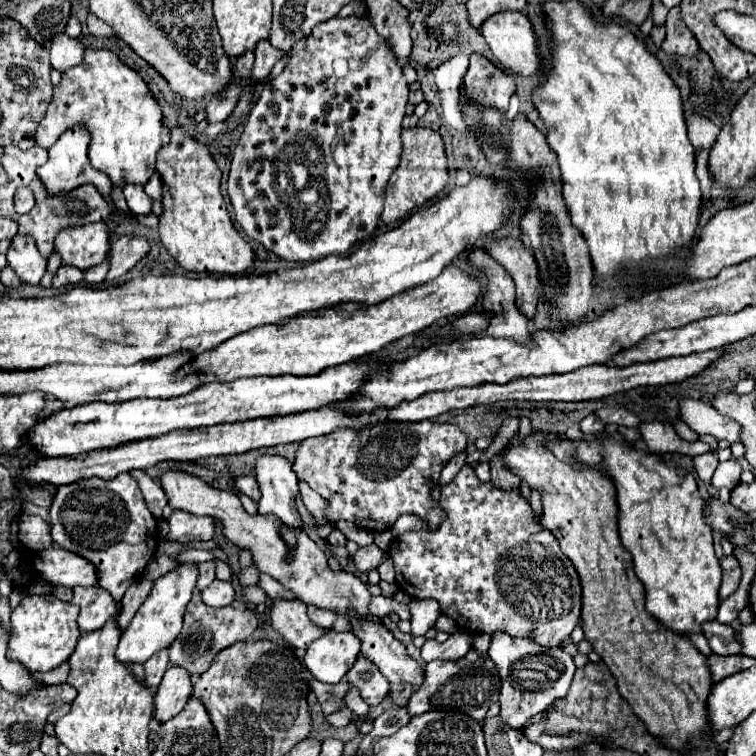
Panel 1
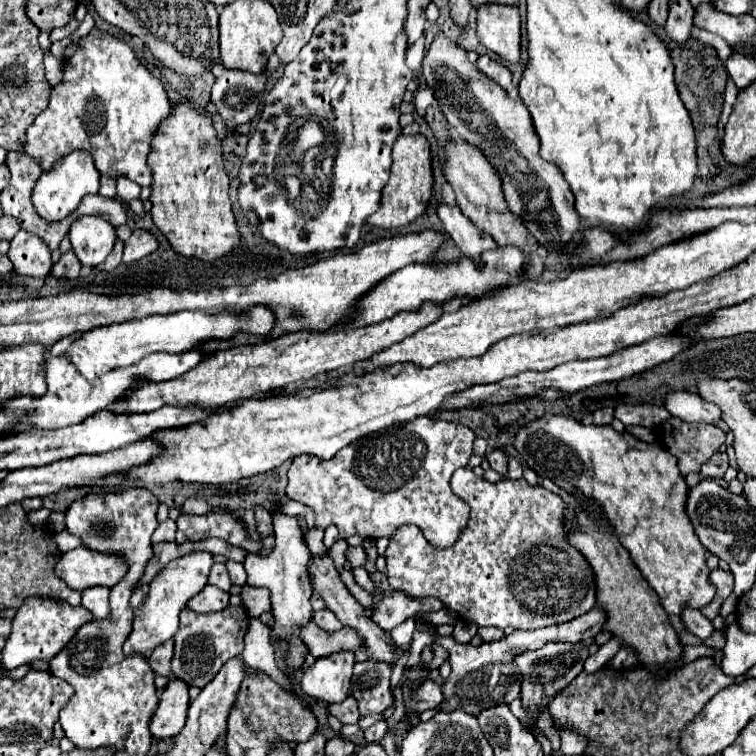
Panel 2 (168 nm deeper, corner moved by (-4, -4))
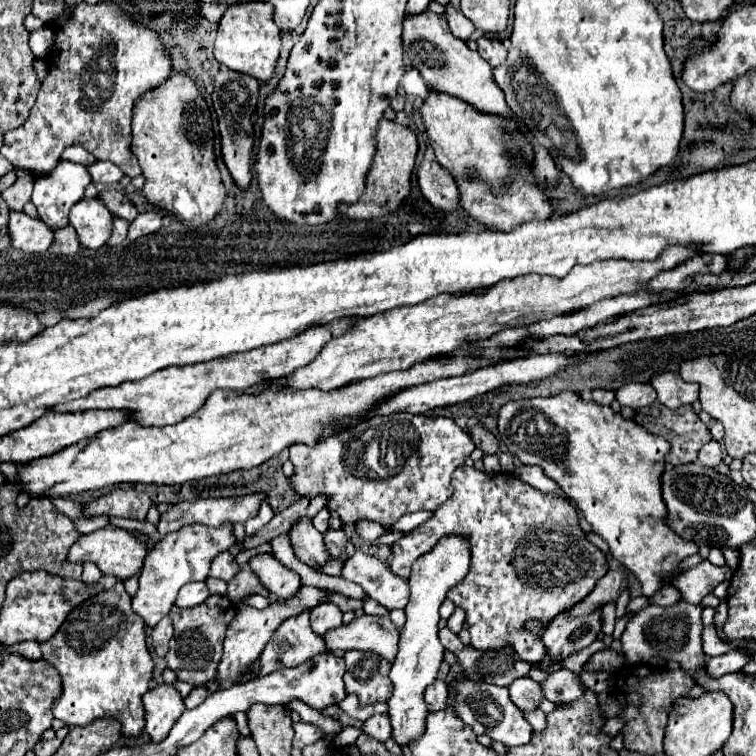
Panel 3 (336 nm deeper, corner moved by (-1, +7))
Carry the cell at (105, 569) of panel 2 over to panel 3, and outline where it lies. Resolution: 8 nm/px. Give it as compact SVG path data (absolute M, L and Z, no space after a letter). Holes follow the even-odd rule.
M110 526L110 528L102 528L98 532L92 532L92 534L84 534L80 540L76 540L76 544L68 552L68 560L94 562L104 574L116 576L118 580L128 580L128 578L140 574L146 552L148 552L146 544L142 540L138 540L132 532Z

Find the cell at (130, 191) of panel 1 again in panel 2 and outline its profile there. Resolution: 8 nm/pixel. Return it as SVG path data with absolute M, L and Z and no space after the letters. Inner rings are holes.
M125 177L117 179L117 197L121 201L129 203L133 199L139 199L139 193L141 193L141 187L137 183L133 183L131 179L125 179Z

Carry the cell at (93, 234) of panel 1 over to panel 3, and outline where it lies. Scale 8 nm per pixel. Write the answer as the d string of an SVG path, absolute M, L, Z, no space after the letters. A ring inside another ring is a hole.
M100 198L80 200L70 210L70 224L86 248L100 248L112 234L112 214Z

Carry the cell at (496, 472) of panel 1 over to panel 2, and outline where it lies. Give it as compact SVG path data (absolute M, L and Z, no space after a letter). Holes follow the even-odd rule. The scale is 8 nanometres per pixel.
M491 451L485 455L485 459L489 461L491 469L495 469L501 475L507 475L507 457L503 451Z

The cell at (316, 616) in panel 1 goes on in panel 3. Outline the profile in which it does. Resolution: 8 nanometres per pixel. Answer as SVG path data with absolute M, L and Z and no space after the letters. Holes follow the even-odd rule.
M324 602L310 612L310 624L318 636L324 636L328 630L334 630L342 624L342 610L332 602Z

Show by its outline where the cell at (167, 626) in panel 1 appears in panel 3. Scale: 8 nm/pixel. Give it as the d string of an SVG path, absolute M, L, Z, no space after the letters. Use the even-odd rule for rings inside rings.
M230 522L220 524L218 528L190 524L182 526L176 532L166 534L160 542L154 544L154 548L146 554L144 568L140 572L140 588L136 592L136 598L132 598L132 608L136 614L140 614L146 622L146 626L156 626L164 616L168 616L178 590L192 580L204 580L210 572L210 562L216 554L228 550L236 542L234 528Z

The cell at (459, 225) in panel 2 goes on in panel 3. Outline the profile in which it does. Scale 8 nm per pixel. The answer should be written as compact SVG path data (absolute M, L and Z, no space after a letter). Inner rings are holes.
M422 162L416 170L416 176L424 198L432 206L442 210L452 210L458 206L458 188L454 178L438 162Z

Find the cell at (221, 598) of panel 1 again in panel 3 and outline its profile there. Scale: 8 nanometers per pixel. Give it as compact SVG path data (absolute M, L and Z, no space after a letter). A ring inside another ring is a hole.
M190 582L190 584L182 586L174 604L180 608L192 608L196 604L202 604L208 596L210 596L210 592L206 588L206 582Z

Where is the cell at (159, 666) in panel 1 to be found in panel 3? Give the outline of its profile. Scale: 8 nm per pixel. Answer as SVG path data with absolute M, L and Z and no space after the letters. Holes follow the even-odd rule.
M166 616L166 618L162 618L162 620L154 626L154 630L152 630L152 646L154 646L154 650L156 650L156 654L158 654L160 658L166 656L170 638L172 638L172 620Z

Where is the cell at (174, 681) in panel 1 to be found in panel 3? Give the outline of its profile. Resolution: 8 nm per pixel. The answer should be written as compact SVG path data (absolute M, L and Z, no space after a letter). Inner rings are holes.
M160 684L148 690L142 696L142 702L146 708L144 732L148 732L152 742L162 742L170 734L174 720L178 720L178 716L186 710L184 702L178 690L170 684Z

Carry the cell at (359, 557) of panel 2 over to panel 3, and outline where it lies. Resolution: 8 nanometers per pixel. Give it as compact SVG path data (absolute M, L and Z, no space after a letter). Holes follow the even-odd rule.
M328 530L324 534L324 540L326 540L326 548L330 550L330 556L340 556L346 550L348 538L342 530Z

